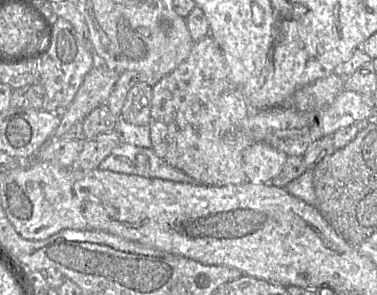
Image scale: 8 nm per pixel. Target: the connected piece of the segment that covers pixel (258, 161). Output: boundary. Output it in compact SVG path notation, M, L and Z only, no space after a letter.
M252 143L243 152L243 169L247 181L270 184L286 163L288 156L267 143Z

